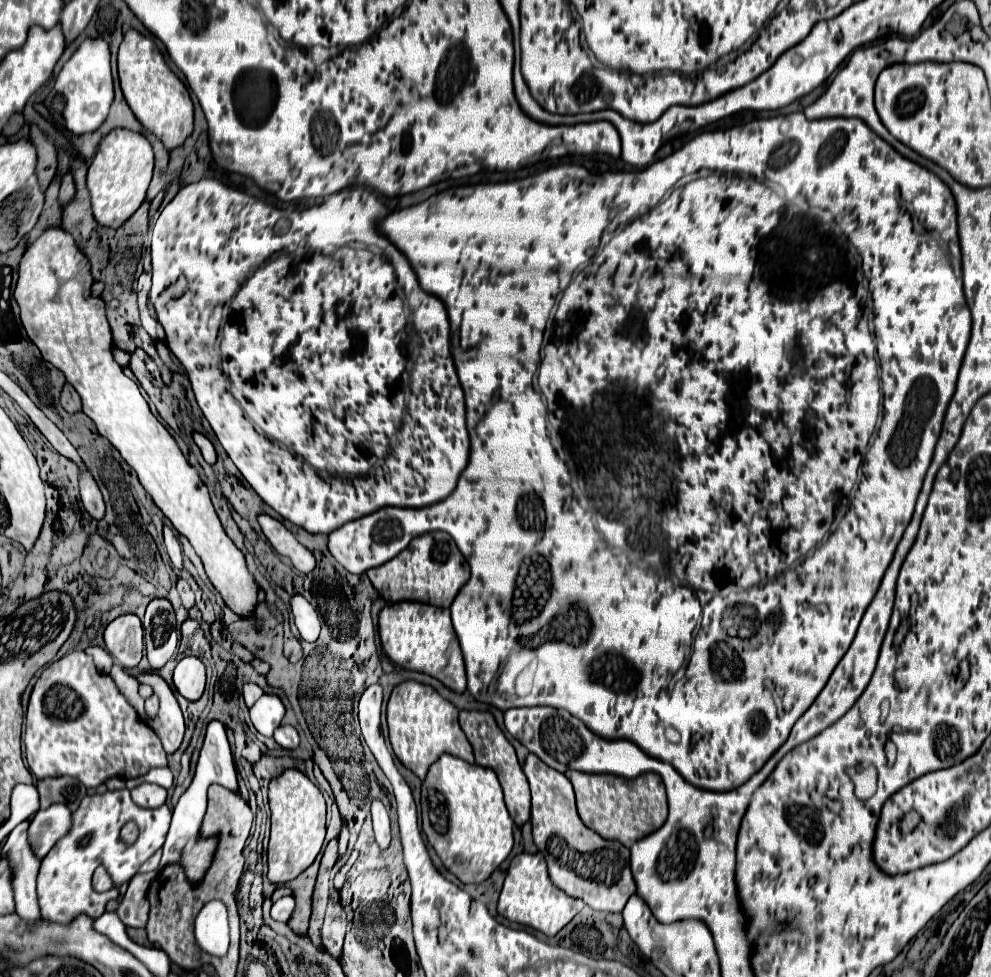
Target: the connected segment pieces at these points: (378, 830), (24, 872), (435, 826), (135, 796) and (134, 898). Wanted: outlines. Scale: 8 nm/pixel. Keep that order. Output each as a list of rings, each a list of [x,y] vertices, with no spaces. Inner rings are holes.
[[[380,800],[372,802],[372,822],[374,822],[374,834],[380,848],[386,848],[390,844],[390,818],[388,810]]]
[[[24,820],[8,834],[2,846],[2,856],[10,860],[10,866],[14,870],[16,914],[22,914],[22,920],[26,924],[36,924],[42,920],[36,900],[36,874],[40,868],[40,860],[30,848],[28,824],[30,822]]]
[[[442,754],[422,782],[422,830],[430,846],[464,884],[484,882],[510,854],[514,822],[504,806],[504,794],[494,770],[468,764],[456,756]]]
[[[140,784],[132,790],[132,800],[142,808],[158,808],[166,802],[166,790],[156,784]]]
[[[156,872],[136,874],[130,880],[124,898],[120,902],[117,900],[108,902],[106,911],[116,912],[118,918],[126,926],[144,926],[146,920],[148,920],[148,912],[150,912],[150,904],[146,900],[146,892],[148,892],[150,882],[154,880],[154,876],[156,876]]]

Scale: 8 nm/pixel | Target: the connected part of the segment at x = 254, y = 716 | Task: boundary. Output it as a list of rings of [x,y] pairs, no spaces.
[[[264,694],[250,708],[250,720],[254,728],[264,736],[272,736],[272,732],[280,726],[282,716],[284,716],[284,704],[276,694]]]

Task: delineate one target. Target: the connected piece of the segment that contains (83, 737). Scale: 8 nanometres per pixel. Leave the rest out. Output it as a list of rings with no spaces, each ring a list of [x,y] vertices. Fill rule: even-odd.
[[[76,650],[64,658],[50,664],[42,676],[36,680],[30,694],[28,714],[26,714],[26,762],[30,772],[40,780],[46,776],[74,776],[80,778],[86,788],[96,788],[112,776],[138,778],[150,768],[166,766],[166,752],[154,734],[154,730],[140,720],[136,710],[126,702],[126,698],[116,688],[108,674],[102,674],[90,656]]]

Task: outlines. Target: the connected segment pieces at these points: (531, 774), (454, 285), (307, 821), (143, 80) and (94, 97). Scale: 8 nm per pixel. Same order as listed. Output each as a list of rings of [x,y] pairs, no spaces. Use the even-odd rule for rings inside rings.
[[[528,754],[524,774],[532,790],[532,834],[534,844],[548,862],[552,882],[568,896],[584,900],[598,912],[622,912],[628,898],[636,892],[630,872],[630,850],[616,840],[606,840],[594,830],[586,828],[576,812],[574,790],[570,780],[546,766],[538,756]]]
[[[794,112],[794,114],[788,114],[788,115],[777,115],[777,116],[774,116],[774,117],[770,117],[770,118],[764,118],[764,119],[755,119],[755,120],[753,120],[753,121],[751,121],[751,122],[749,122],[749,123],[746,123],[746,124],[744,124],[744,125],[741,125],[741,126],[738,126],[738,127],[734,127],[734,128],[732,128],[732,129],[729,129],[729,130],[725,130],[725,132],[724,132],[724,131],[723,131],[723,130],[714,130],[714,131],[705,131],[705,130],[703,130],[703,131],[700,131],[700,132],[699,132],[699,133],[697,133],[697,135],[696,135],[696,136],[695,136],[695,137],[694,137],[694,138],[693,138],[693,139],[692,139],[692,140],[691,140],[691,141],[689,141],[689,142],[688,142],[688,143],[687,143],[687,144],[686,144],[686,145],[685,145],[685,146],[684,146],[684,147],[681,147],[681,148],[680,148],[680,149],[678,149],[678,150],[676,150],[676,151],[675,151],[675,152],[674,152],[674,153],[673,153],[673,154],[671,154],[671,155],[669,155],[669,156],[668,156],[668,157],[666,157],[666,158],[664,158],[664,160],[660,160],[660,162],[654,162],[654,163],[653,163],[653,164],[650,164],[650,165],[649,165],[649,166],[648,166],[648,167],[646,167],[646,168],[644,168],[644,169],[641,169],[641,170],[633,170],[633,171],[615,171],[615,172],[613,172],[613,171],[609,171],[609,172],[605,172],[605,173],[602,173],[602,174],[600,174],[600,175],[599,175],[599,174],[595,174],[595,173],[591,173],[591,172],[589,172],[589,171],[588,171],[588,170],[587,170],[587,169],[585,169],[585,168],[584,168],[584,167],[582,167],[582,166],[578,166],[578,165],[574,165],[574,164],[569,164],[569,163],[565,163],[565,164],[564,164],[564,163],[560,163],[560,164],[558,164],[558,165],[556,165],[556,167],[555,167],[555,166],[554,166],[554,167],[550,167],[550,168],[549,168],[549,169],[546,169],[546,170],[544,170],[544,171],[543,171],[543,172],[541,172],[541,173],[539,173],[539,174],[536,174],[536,176],[528,176],[528,178],[524,178],[524,180],[512,180],[512,182],[496,182],[496,183],[492,183],[492,182],[487,182],[487,183],[480,183],[480,184],[476,184],[476,185],[462,185],[462,186],[459,186],[459,187],[456,187],[456,188],[452,188],[452,189],[448,189],[448,190],[445,190],[445,191],[442,191],[442,192],[440,192],[440,193],[438,193],[438,194],[436,194],[436,195],[433,195],[433,196],[431,196],[431,197],[430,197],[430,198],[428,198],[428,199],[427,199],[427,200],[425,200],[425,201],[424,201],[424,202],[422,202],[422,204],[416,204],[416,206],[410,206],[410,208],[404,208],[404,210],[398,210],[398,212],[392,212],[392,214],[388,214],[388,216],[386,216],[386,218],[382,218],[382,220],[380,220],[380,222],[378,222],[378,232],[380,232],[380,234],[382,234],[382,236],[386,236],[386,238],[388,238],[388,240],[390,240],[390,242],[392,242],[392,244],[394,244],[394,246],[396,246],[396,248],[398,248],[398,250],[400,250],[400,252],[402,252],[402,254],[404,254],[404,256],[406,256],[406,258],[408,258],[408,262],[410,262],[410,266],[412,266],[412,270],[414,270],[414,272],[416,272],[416,278],[418,278],[418,282],[420,282],[420,286],[422,286],[422,290],[424,290],[424,292],[428,292],[428,294],[432,294],[432,296],[436,296],[436,298],[440,298],[440,300],[442,300],[442,302],[444,302],[444,306],[446,306],[446,312],[448,312],[448,320],[450,320],[450,334],[452,334],[452,336],[456,336],[456,338],[454,338],[454,342],[450,342],[450,348],[452,348],[452,358],[454,358],[454,366],[456,366],[456,372],[458,372],[458,378],[460,378],[460,384],[462,384],[462,390],[464,390],[464,396],[466,396],[466,426],[468,426],[468,434],[470,434],[470,460],[468,460],[468,466],[466,466],[466,470],[464,470],[464,472],[462,472],[462,474],[460,474],[460,480],[458,480],[458,486],[456,486],[456,490],[454,490],[454,492],[452,492],[452,494],[450,494],[450,496],[448,496],[448,498],[446,498],[446,500],[442,500],[442,502],[436,502],[436,504],[432,504],[432,506],[424,506],[424,508],[396,508],[396,506],[386,506],[386,508],[380,508],[380,510],[376,510],[376,512],[372,512],[372,514],[368,514],[368,516],[362,516],[362,518],[358,518],[358,520],[352,520],[352,522],[348,522],[348,524],[344,524],[344,526],[340,526],[340,528],[338,528],[338,530],[334,530],[334,532],[330,532],[330,536],[328,536],[328,548],[330,548],[330,554],[332,554],[332,556],[334,556],[334,558],[336,558],[336,560],[338,560],[338,562],[340,562],[340,564],[342,564],[342,566],[344,566],[344,568],[346,568],[346,570],[348,570],[348,572],[352,572],[352,574],[364,574],[364,572],[368,572],[368,570],[370,570],[370,568],[376,568],[376,566],[382,566],[382,564],[386,564],[386,562],[388,562],[388,560],[392,560],[392,558],[394,558],[394,556],[398,556],[398,554],[400,554],[400,552],[402,552],[402,550],[404,550],[404,548],[406,548],[406,546],[408,546],[408,544],[410,544],[410,540],[412,540],[412,538],[416,538],[416,536],[420,536],[420,534],[426,534],[426,532],[434,532],[434,530],[444,530],[444,532],[448,532],[448,534],[450,534],[450,536],[452,536],[452,538],[454,538],[454,542],[456,542],[456,544],[458,544],[458,548],[460,548],[460,552],[462,552],[462,556],[464,556],[464,558],[466,558],[466,562],[468,562],[468,564],[470,564],[470,572],[472,572],[472,576],[470,576],[470,580],[468,580],[468,582],[466,582],[466,584],[464,584],[464,586],[462,586],[462,590],[460,590],[460,592],[458,592],[458,596],[456,596],[456,598],[454,598],[454,602],[452,602],[452,606],[450,606],[450,608],[449,608],[449,609],[450,609],[450,610],[452,610],[452,624],[454,624],[454,630],[456,630],[456,636],[458,636],[458,640],[460,640],[460,646],[462,646],[462,654],[464,654],[464,662],[466,662],[466,676],[468,676],[468,692],[470,692],[470,694],[472,694],[472,696],[474,696],[474,698],[476,698],[476,700],[480,700],[480,702],[486,702],[486,704],[492,704],[492,706],[496,706],[496,708],[500,708],[500,710],[502,710],[502,712],[504,712],[504,710],[510,710],[510,708],[520,708],[520,707],[535,707],[535,706],[550,706],[550,707],[553,707],[553,708],[562,708],[562,710],[568,710],[568,712],[570,712],[570,714],[572,714],[572,716],[576,716],[576,718],[580,718],[580,720],[582,720],[582,722],[584,722],[584,724],[586,724],[586,726],[588,726],[588,728],[590,728],[590,730],[592,730],[592,732],[594,732],[594,734],[598,734],[598,736],[602,736],[602,738],[608,738],[608,740],[618,740],[618,738],[624,738],[624,740],[630,740],[630,742],[634,742],[634,744],[638,744],[638,746],[640,746],[640,748],[642,748],[642,750],[644,750],[644,752],[646,752],[646,754],[648,754],[648,756],[652,756],[652,758],[658,758],[658,760],[664,760],[664,762],[668,762],[668,764],[672,764],[672,766],[674,766],[674,768],[676,768],[676,770],[678,770],[678,772],[680,772],[680,774],[682,774],[682,776],[684,776],[684,780],[686,780],[686,782],[690,782],[690,784],[694,784],[694,786],[698,786],[698,788],[704,788],[704,790],[714,790],[714,792],[722,792],[722,790],[734,790],[734,788],[738,788],[738,786],[742,786],[742,784],[744,784],[744,782],[748,782],[748,780],[750,780],[750,776],[754,776],[754,774],[756,774],[756,772],[758,772],[758,770],[760,770],[760,768],[762,768],[762,766],[764,766],[764,764],[766,764],[766,760],[768,760],[768,758],[770,758],[770,756],[772,756],[772,754],[774,754],[774,752],[776,752],[776,750],[778,750],[778,748],[780,748],[780,746],[782,746],[782,744],[784,744],[784,742],[786,742],[786,738],[788,738],[788,734],[790,734],[790,730],[792,730],[792,726],[794,726],[794,724],[796,724],[796,720],[798,720],[798,718],[800,718],[800,716],[802,716],[802,714],[804,714],[804,712],[806,712],[806,708],[810,708],[810,704],[812,704],[812,702],[814,702],[814,700],[816,700],[816,696],[818,696],[818,694],[820,694],[820,692],[822,692],[822,688],[824,688],[824,686],[826,686],[826,682],[828,682],[828,678],[830,678],[830,674],[832,674],[832,672],[834,672],[834,668],[836,668],[836,664],[838,664],[838,662],[840,662],[840,660],[842,660],[842,656],[844,656],[844,654],[846,654],[846,650],[848,650],[848,648],[850,648],[850,644],[852,644],[852,640],[854,640],[854,636],[856,636],[856,630],[858,630],[858,624],[860,624],[860,620],[862,620],[862,616],[864,616],[864,610],[866,610],[866,608],[868,608],[868,604],[870,604],[870,602],[872,602],[872,598],[874,598],[874,594],[876,594],[876,590],[878,590],[878,586],[880,586],[880,582],[882,582],[882,576],[884,576],[884,572],[886,572],[886,568],[888,568],[888,566],[890,566],[890,562],[892,562],[892,556],[894,556],[894,552],[896,552],[896,546],[898,546],[898,542],[900,542],[900,538],[902,538],[902,534],[904,534],[904,530],[906,530],[906,526],[908,526],[908,524],[910,524],[910,518],[912,518],[912,514],[914,514],[914,504],[916,504],[916,498],[918,498],[918,494],[920,494],[920,488],[922,488],[922,480],[924,480],[924,476],[926,476],[926,470],[928,470],[928,466],[930,466],[930,462],[932,462],[932,454],[934,454],[934,446],[936,446],[936,440],[938,440],[938,436],[940,436],[940,430],[942,430],[942,420],[944,420],[944,414],[946,414],[946,408],[948,408],[948,402],[950,402],[950,400],[952,400],[952,394],[954,394],[954,388],[956,388],[956,378],[958,378],[958,370],[960,370],[960,367],[961,367],[961,364],[962,364],[962,358],[964,358],[964,352],[966,352],[966,346],[968,346],[968,342],[969,342],[969,340],[970,340],[970,333],[971,333],[971,328],[972,328],[972,318],[971,318],[971,312],[970,312],[970,310],[969,310],[969,307],[968,307],[968,304],[966,304],[966,300],[964,300],[964,292],[962,292],[962,262],[961,262],[961,249],[960,249],[960,245],[959,245],[959,237],[958,237],[958,232],[956,232],[956,202],[955,202],[955,200],[954,200],[954,196],[952,196],[952,192],[950,192],[950,188],[948,188],[948,186],[946,186],[946,184],[944,184],[944,182],[942,182],[942,180],[940,180],[940,178],[938,178],[938,176],[934,176],[934,174],[932,174],[932,172],[928,172],[928,170],[926,170],[926,168],[922,168],[922,166],[918,166],[918,164],[914,164],[914,162],[910,162],[910,160],[906,160],[906,158],[904,158],[904,156],[900,156],[900,154],[898,154],[898,152],[896,152],[896,150],[894,150],[894,148],[892,148],[892,146],[890,146],[890,144],[886,144],[886,142],[882,142],[882,140],[880,140],[880,138],[878,138],[878,136],[876,136],[876,134],[874,134],[874,132],[872,132],[872,130],[870,130],[870,128],[868,128],[868,126],[866,126],[866,124],[864,124],[864,122],[862,122],[862,120],[860,120],[860,118],[822,118],[822,120],[806,120],[806,116],[804,116],[804,114],[802,114],[802,112]],[[702,168],[709,168],[709,169],[711,169],[711,170],[718,170],[718,171],[720,171],[720,172],[721,172],[721,173],[734,173],[734,174],[710,174],[710,176],[706,176],[706,178],[698,178],[698,180],[692,180],[692,182],[688,182],[688,184],[686,184],[686,186],[682,186],[682,188],[676,188],[676,190],[674,190],[674,192],[672,192],[672,194],[670,194],[670,196],[665,196],[665,198],[664,198],[664,194],[666,194],[666,192],[668,192],[668,191],[669,191],[669,190],[670,190],[670,188],[672,188],[672,186],[674,186],[674,184],[676,184],[676,180],[678,180],[678,178],[682,178],[682,177],[683,177],[683,176],[685,176],[685,175],[686,175],[686,174],[688,174],[688,175],[689,175],[689,174],[691,174],[691,173],[694,173],[694,172],[696,172],[696,171],[698,171],[698,170],[700,170],[700,169],[702,169]],[[650,170],[654,170],[654,178],[652,178],[652,180],[654,180],[654,206],[652,206],[652,204],[650,204],[650,206],[644,206],[644,208],[645,208],[645,209],[644,209],[644,208],[642,208],[642,212],[640,212],[640,214],[636,214],[636,208],[634,208],[634,206],[632,206],[632,204],[620,204],[620,202],[622,202],[622,198],[620,198],[620,196],[622,196],[622,194],[624,194],[624,190],[626,190],[626,186],[636,186],[636,182],[638,182],[638,180],[640,180],[640,178],[642,178],[642,176],[648,176],[648,172],[650,172]],[[764,182],[766,182],[766,183],[769,183],[769,184],[770,184],[770,185],[772,185],[772,186],[773,186],[773,187],[774,187],[774,188],[775,188],[775,187],[776,187],[776,189],[777,189],[777,188],[778,188],[778,190],[779,190],[779,189],[780,189],[780,193],[779,193],[779,194],[781,194],[781,195],[782,195],[782,196],[778,196],[778,194],[776,194],[776,192],[772,192],[772,190],[770,190],[770,188],[768,188],[768,186],[766,186],[766,184],[764,184]],[[618,215],[637,215],[637,216],[634,216],[634,218],[633,218],[633,219],[632,219],[632,220],[631,220],[631,221],[629,221],[629,222],[626,222],[626,223],[621,223],[621,224],[620,224],[620,225],[619,225],[619,226],[618,226],[618,227],[617,227],[617,229],[616,229],[616,230],[615,230],[615,231],[614,231],[614,232],[612,232],[612,233],[608,233],[608,232],[607,232],[607,227],[606,227],[606,226],[608,226],[608,222],[610,222],[610,221],[611,221],[611,220],[612,220],[612,219],[614,219],[614,217],[615,217],[615,216],[618,216]],[[848,240],[850,240],[850,242],[852,242],[852,244],[854,244],[854,248],[856,248],[856,250],[858,250],[858,254],[860,254],[860,258],[862,258],[862,268],[860,268],[860,262],[858,262],[858,260],[854,260],[854,258],[852,258],[852,256],[850,256],[850,254],[852,254],[852,252],[850,252],[850,242],[848,242]],[[864,276],[866,276],[866,279],[867,279],[867,278],[868,278],[868,279],[867,279],[867,281],[868,281],[868,283],[869,283],[869,282],[870,282],[870,290],[869,290],[869,296],[864,296]],[[558,294],[561,294],[561,295],[562,295],[562,298],[561,298],[561,299],[560,299],[560,300],[556,300],[556,297],[557,297],[557,296],[558,296]],[[566,450],[568,450],[568,452],[570,452],[570,456],[572,456],[572,460],[576,460],[576,462],[580,462],[580,464],[578,464],[578,466],[580,466],[580,470],[582,470],[582,472],[580,472],[580,474],[582,474],[582,476],[584,476],[584,478],[586,478],[586,486],[588,486],[588,494],[590,494],[590,498],[592,498],[592,500],[594,500],[594,504],[606,504],[606,516],[605,516],[605,515],[602,515],[602,514],[600,514],[600,513],[599,513],[599,512],[598,512],[598,511],[597,511],[597,510],[596,510],[596,508],[595,508],[595,507],[594,507],[594,505],[593,505],[593,503],[592,503],[592,502],[591,502],[591,499],[590,499],[590,498],[588,498],[588,499],[587,499],[587,500],[578,500],[578,499],[577,499],[577,498],[573,498],[573,499],[572,499],[572,488],[570,488],[570,485],[578,485],[578,484],[577,484],[577,483],[576,483],[576,482],[574,482],[574,484],[573,484],[573,482],[571,482],[571,481],[570,481],[570,472],[569,472],[569,470],[568,470],[568,468],[567,468],[567,465],[566,465],[566,462],[565,462],[565,458],[566,458]],[[608,458],[616,458],[616,462],[618,462],[618,466],[616,466],[616,468],[614,468],[614,466],[610,466],[610,462],[608,462]],[[607,516],[614,516],[614,518],[616,518],[616,520],[620,520],[620,522],[624,522],[624,524],[626,524],[626,526],[628,526],[628,546],[630,546],[630,548],[632,548],[632,551],[628,551],[628,550],[626,550],[626,551],[625,551],[625,550],[624,550],[624,549],[623,549],[623,547],[626,547],[626,544],[627,544],[627,529],[626,529],[626,528],[625,528],[625,527],[624,527],[624,526],[623,526],[623,524],[622,524],[622,523],[619,523],[619,522],[618,522],[618,521],[616,521],[616,520],[615,520],[615,519],[612,519],[612,518],[609,518],[609,517],[607,517]],[[658,528],[660,528],[660,530],[662,530],[662,532],[664,532],[664,534],[666,534],[666,536],[668,536],[668,546],[670,546],[670,550],[672,550],[672,554],[678,554],[678,556],[680,556],[680,558],[676,558],[676,562],[682,562],[682,564],[686,564],[686,566],[684,566],[684,570],[678,570],[678,572],[680,572],[680,574],[678,574],[678,576],[674,576],[674,574],[672,574],[672,570],[670,570],[670,556],[668,556],[668,548],[666,548],[666,546],[664,546],[664,542],[666,542],[666,540],[664,540],[664,534],[656,534],[656,532],[658,532]],[[526,560],[528,560],[528,564],[530,564],[530,568],[528,568],[528,572],[530,572],[530,574],[528,574],[528,572],[522,572],[522,574],[524,574],[524,580],[522,580],[522,594],[514,594],[514,588],[516,588],[516,578],[518,578],[518,572],[520,572],[520,568],[522,568],[522,564],[524,564],[524,562],[526,562]],[[668,578],[676,578],[676,580],[678,580],[678,578],[680,578],[680,580],[682,580],[682,582],[686,582],[686,584],[680,584],[680,586],[674,586],[674,584],[672,584],[672,580],[668,580]],[[698,590],[704,590],[704,592],[712,592],[712,598],[710,598],[710,600],[708,600],[708,602],[706,602],[706,604],[702,604],[702,602],[700,602],[700,598],[698,598],[698,594],[696,594],[696,592],[698,592]],[[688,656],[690,656],[690,660],[688,660],[688,666],[686,666],[686,670],[684,670],[684,676],[682,676],[682,678],[680,678],[680,680],[678,680],[678,682],[672,682],[672,678],[674,678],[674,674],[676,674],[676,672],[678,672],[678,670],[680,670],[680,668],[682,668],[682,664],[684,664],[684,660],[686,660],[686,658],[688,658]],[[520,673],[522,673],[522,674],[531,674],[531,673],[532,673],[532,674],[533,674],[533,682],[532,682],[532,692],[530,692],[530,694],[528,694],[528,696],[524,696],[524,698],[518,698],[518,696],[516,696],[516,692],[515,692],[515,681],[516,681],[516,678],[517,678],[517,676],[518,676],[518,674],[520,674]],[[670,726],[672,726],[672,728],[674,728],[674,730],[678,730],[678,732],[680,732],[680,736],[682,736],[682,738],[680,738],[680,742],[678,742],[678,744],[674,744],[674,742],[670,742],[670,740],[668,740],[668,738],[666,738],[666,736],[664,736],[664,732],[666,732],[666,728],[670,728]]]
[[[286,770],[268,788],[272,828],[268,842],[268,880],[284,884],[300,876],[318,856],[326,836],[326,802],[322,792],[300,770]]]
[[[136,30],[126,32],[118,52],[118,74],[124,98],[138,122],[148,132],[152,132],[168,150],[182,146],[184,140],[192,134],[194,106],[190,94],[186,92],[186,86],[168,68],[156,44]]]
[[[84,40],[58,74],[54,92],[56,96],[64,98],[64,108],[60,112],[52,110],[54,120],[62,124],[64,118],[64,126],[74,134],[94,132],[106,120],[108,108],[114,100],[114,80],[112,80],[108,44],[104,40]]]

